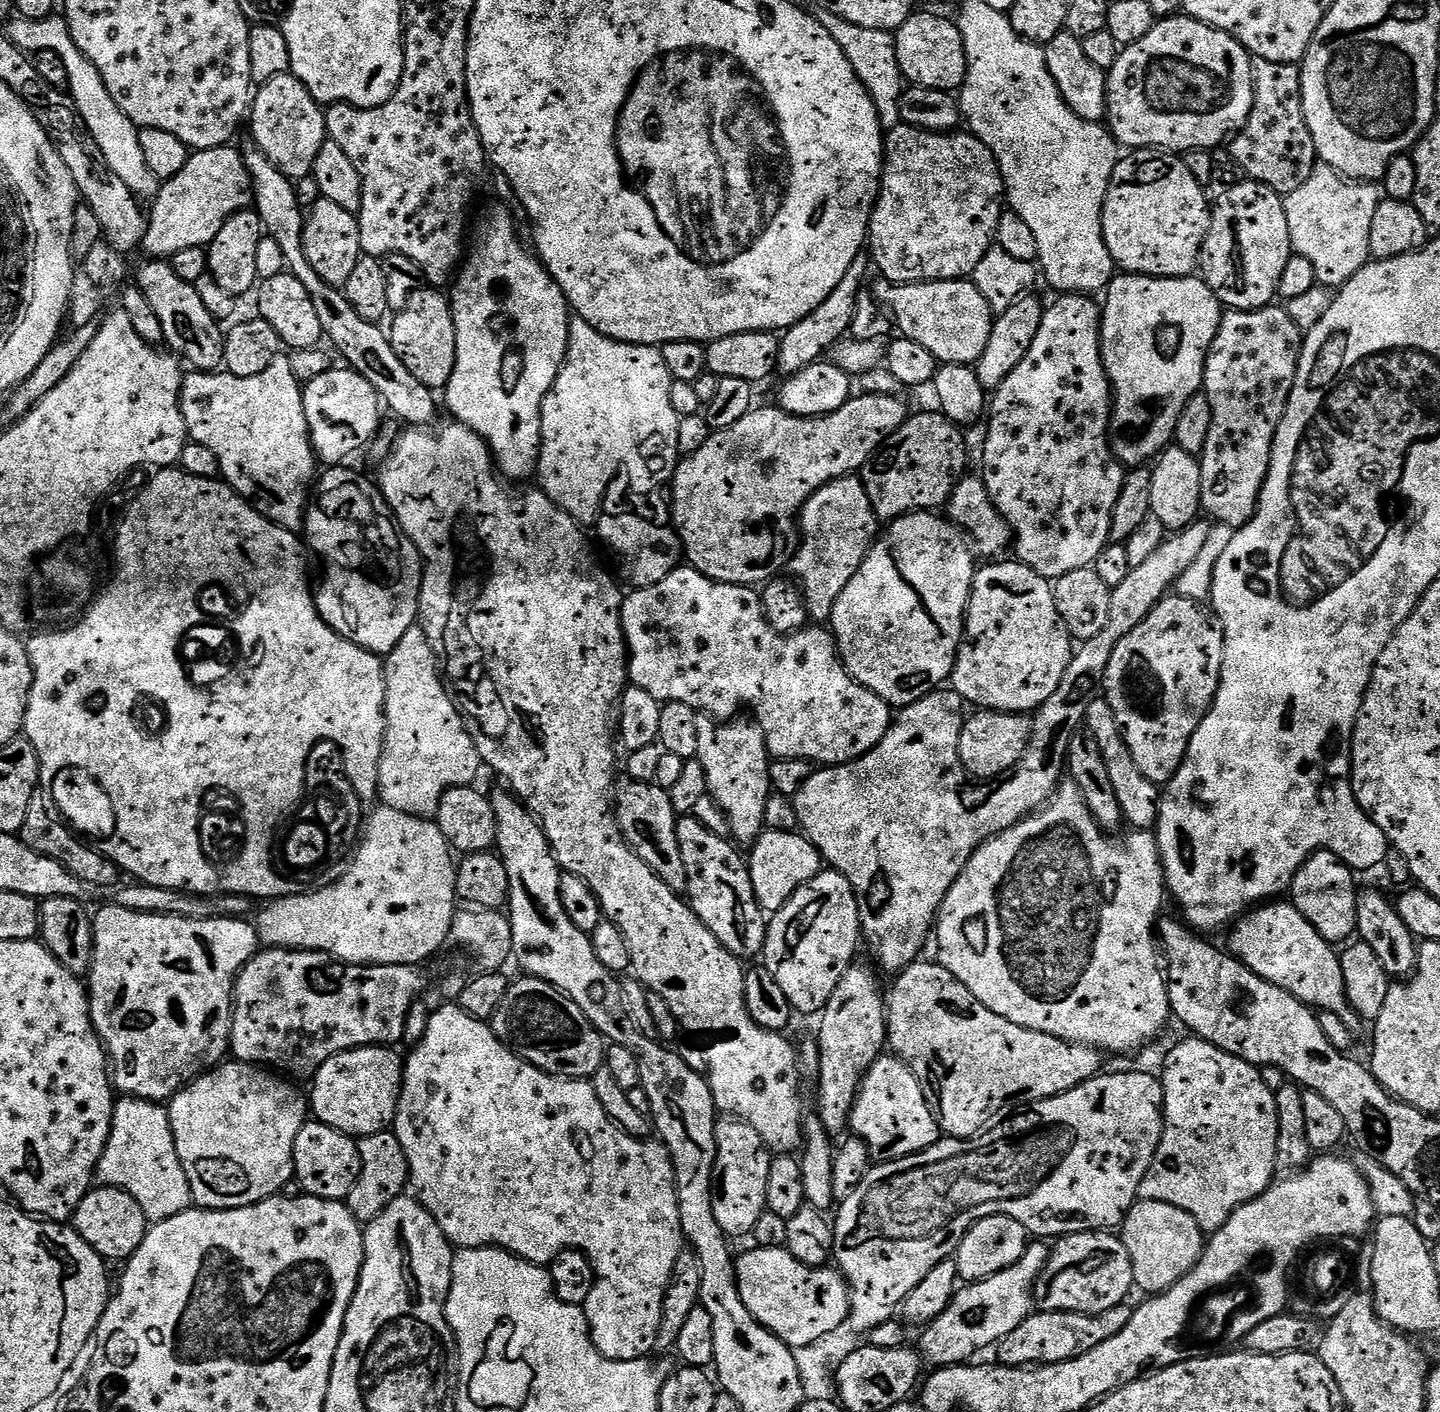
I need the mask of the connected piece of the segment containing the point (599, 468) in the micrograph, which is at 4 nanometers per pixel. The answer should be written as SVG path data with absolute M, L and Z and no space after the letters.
M579 318L569 319L568 322L568 353L564 359L564 365L560 368L558 378L554 386L546 394L546 398L540 407L540 462L538 465L538 487L545 492L549 498L556 503L570 518L574 518L581 526L595 525L601 516L601 504L611 480L619 474L622 466L636 468L636 474L642 474L642 478L648 478L646 488L651 488L650 474L655 476L654 485L663 487L667 485L675 476L676 465L680 461L680 451L678 450L678 426L680 417L674 410L670 402L670 386L672 385L672 375L670 370L666 370L666 362L662 362L660 348L650 344L627 344L621 340L612 340L608 336L603 336L597 328L590 326L590 322Z

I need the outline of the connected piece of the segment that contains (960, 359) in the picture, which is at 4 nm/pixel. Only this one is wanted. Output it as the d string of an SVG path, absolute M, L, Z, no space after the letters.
M883 278L877 281L875 299L890 313L903 339L926 346L941 365L975 366L978 358L982 358L986 342L990 342L994 313L971 279L930 280L922 284L902 285L890 284Z

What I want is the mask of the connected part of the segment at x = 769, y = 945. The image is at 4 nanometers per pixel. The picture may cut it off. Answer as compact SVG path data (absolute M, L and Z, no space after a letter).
M821 870L810 882L806 882L776 912L771 913L768 920L768 933L762 953L762 964L774 974L778 986L790 1001L793 1013L815 1017L823 1013L830 1002L830 994L838 990L838 982L842 982L842 974L857 959L856 947L862 941L860 927L860 907L856 901L850 882L841 872Z

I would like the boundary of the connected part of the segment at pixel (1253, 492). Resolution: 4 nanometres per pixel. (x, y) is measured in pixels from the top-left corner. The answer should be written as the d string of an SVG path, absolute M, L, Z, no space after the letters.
M1269 306L1253 312L1228 310L1220 317L1218 334L1208 351L1204 363L1202 394L1210 402L1210 434L1206 434L1206 446L1198 454L1200 462L1200 506L1213 516L1217 525L1228 530L1240 530L1251 524L1258 512L1260 493L1268 482L1270 462L1274 458L1276 431L1286 414L1286 406L1292 398L1294 378L1300 370L1300 348L1305 333L1294 326L1287 307Z

